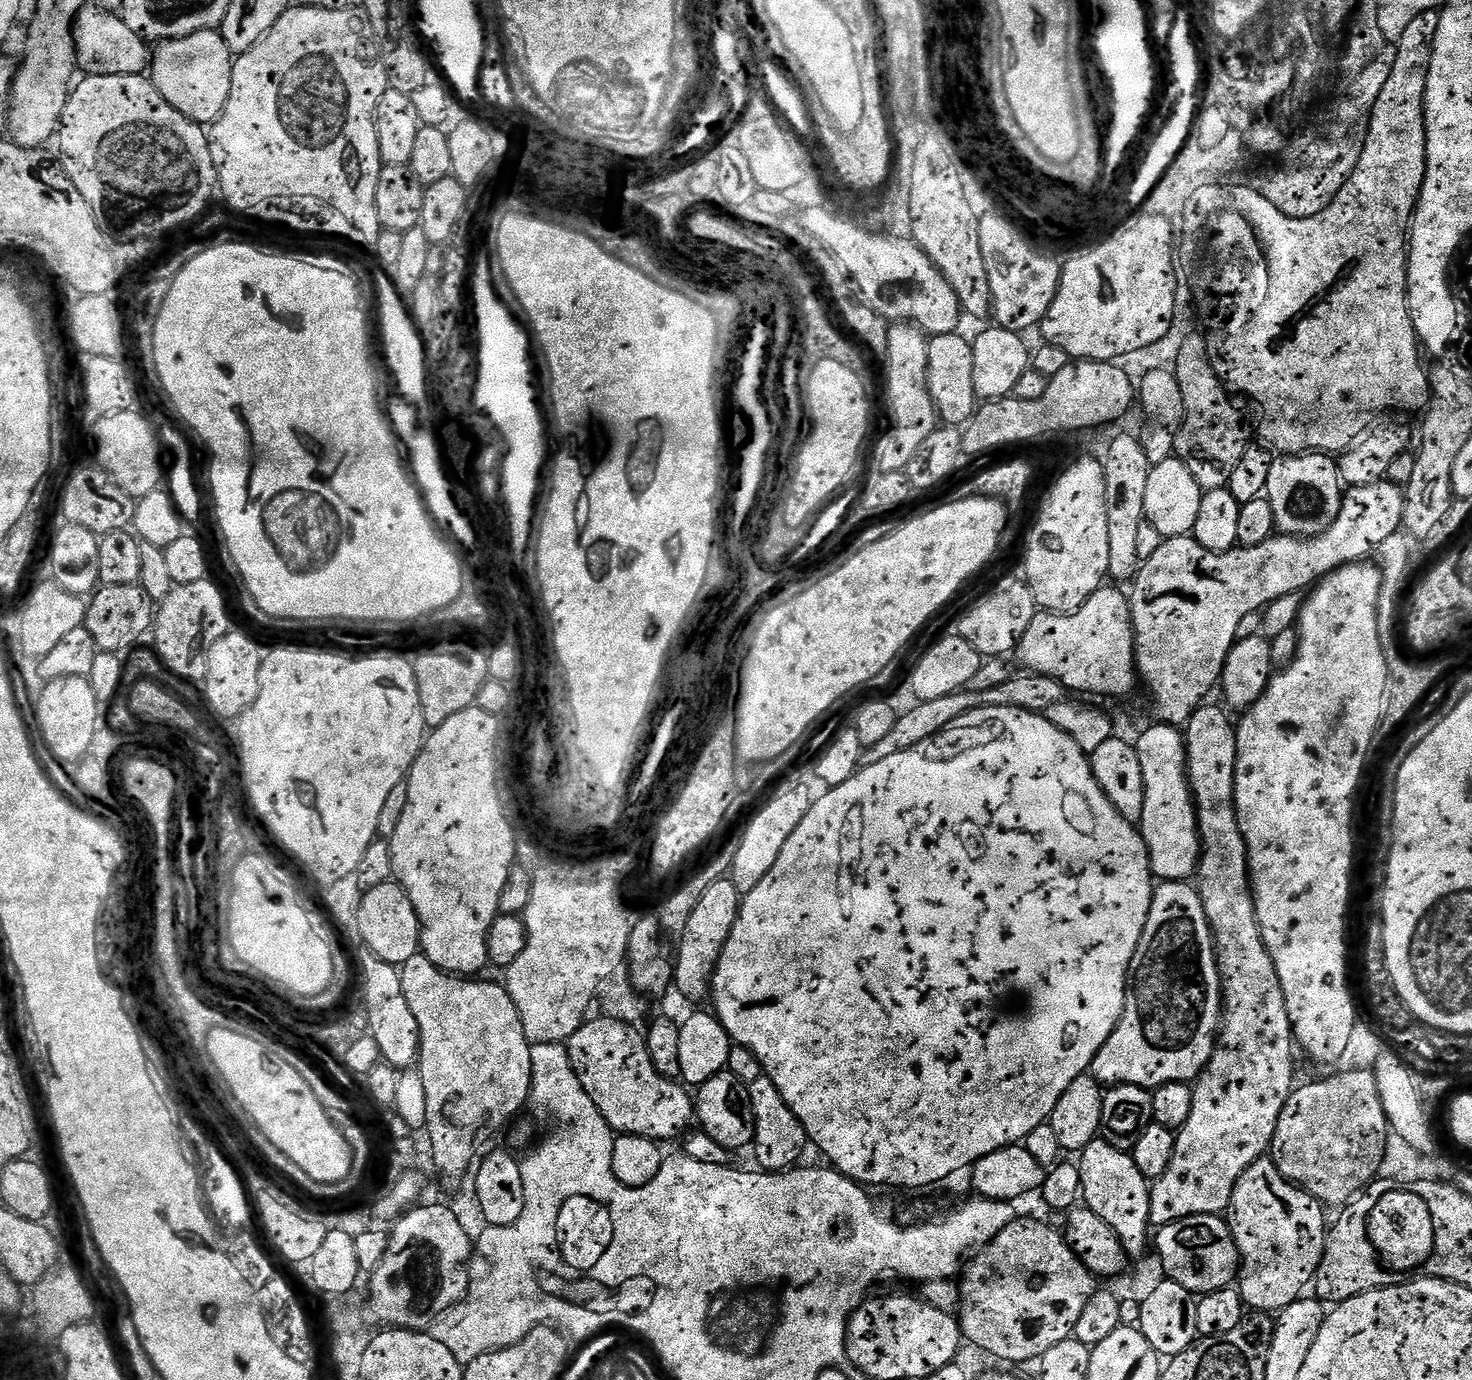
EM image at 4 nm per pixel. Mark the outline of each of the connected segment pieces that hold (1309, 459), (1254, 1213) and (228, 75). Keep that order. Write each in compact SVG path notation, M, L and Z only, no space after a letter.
M1310 452L1284 454L1273 459L1266 498L1274 506L1276 532L1301 538L1322 534L1338 518L1345 491L1339 463L1331 455Z
M1271 1159L1256 1160L1244 1171L1242 1178L1238 1178L1226 1219L1240 1251L1238 1287L1240 1296L1249 1309L1260 1314L1279 1314L1283 1308L1290 1306L1290 1302L1305 1295L1304 1287L1307 1284L1309 1287L1315 1281L1316 1271L1322 1262L1326 1235L1324 1212L1325 1205L1286 1179Z
M219 31L190 34L181 40L166 40L150 56L152 85L186 118L201 126L211 126L222 114L230 98L234 54Z

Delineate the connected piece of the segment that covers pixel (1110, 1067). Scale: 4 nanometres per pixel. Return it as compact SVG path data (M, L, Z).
M1170 880L1155 885L1146 930L1138 938L1138 950L1128 964L1130 987L1126 1006L1114 1034L1098 1050L1090 1075L1101 1086L1133 1084L1155 1090L1164 1084L1195 1081L1210 1062L1222 1023L1222 981L1216 959L1216 940L1202 906L1199 891L1191 883Z

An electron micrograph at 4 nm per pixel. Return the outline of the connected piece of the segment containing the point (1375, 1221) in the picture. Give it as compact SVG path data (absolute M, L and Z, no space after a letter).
M1393 1188L1388 1194L1379 1196L1376 1206L1369 1216L1368 1230L1377 1256L1380 1257L1381 1263L1391 1271L1408 1274L1411 1273L1410 1270L1421 1269L1425 1262L1432 1257L1433 1248L1436 1245L1433 1215L1430 1214L1430 1208L1426 1204L1426 1200L1419 1198L1418 1194L1414 1194L1410 1188L1404 1188L1404 1190Z

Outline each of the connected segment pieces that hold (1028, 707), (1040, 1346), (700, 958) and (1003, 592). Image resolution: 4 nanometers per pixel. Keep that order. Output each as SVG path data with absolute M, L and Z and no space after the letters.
M1035 674L1013 675L1002 686L994 686L990 690L981 692L955 692L946 694L946 698L934 698L913 703L909 712L901 711L897 715L894 726L890 729L890 735L882 738L875 746L864 750L860 759L860 767L874 766L874 762L882 762L882 758L894 758L900 756L902 750L916 748L918 742L926 742L926 738L934 738L943 728L951 728L960 716L967 712L973 712L979 708L1021 708L1027 712L1045 712L1054 702L1065 699L1066 689L1054 678L1038 676Z
M1017 1218L1014 1222L1010 1222L1010 1226L1006 1226L1006 1230L1002 1230L1002 1234L994 1237L991 1244L986 1244L983 1248L979 1249L963 1265L962 1275L959 1277L958 1283L960 1285L960 1311L958 1319L963 1339L967 1343L969 1340L974 1347L981 1348L982 1351L989 1352L990 1355L997 1356L1000 1360L1009 1360L1012 1364L1024 1364L1027 1360L1032 1360L1032 1362L1039 1361L1040 1357L1046 1354L1046 1350L1050 1350L1050 1346L1058 1346L1058 1342L1069 1339L1076 1331L1078 1318L1081 1316L1082 1310L1085 1309L1086 1302L1090 1302L1090 1298L1098 1290L1097 1276L1090 1270L1086 1270L1084 1263L1074 1254L1074 1250L1070 1250L1063 1231L1059 1227L1051 1228L1050 1225L1043 1224L1040 1220L1024 1220L1024 1218Z
M725 878L714 882L710 890L702 894L702 902L698 902L694 914L690 914L690 922L686 922L686 930L679 936L678 947L674 952L674 988L686 999L709 999L712 976L716 973L720 955L730 938L730 930L734 930L741 903L742 893L736 889L731 878Z
M1008 576L998 581L981 600L974 601L961 614L954 628L955 635L970 642L970 646L974 646L982 658L1011 657L1018 642L1022 642L1022 634L1026 634L1030 622L1034 622L1038 609L1032 588L1027 579L1017 576Z

